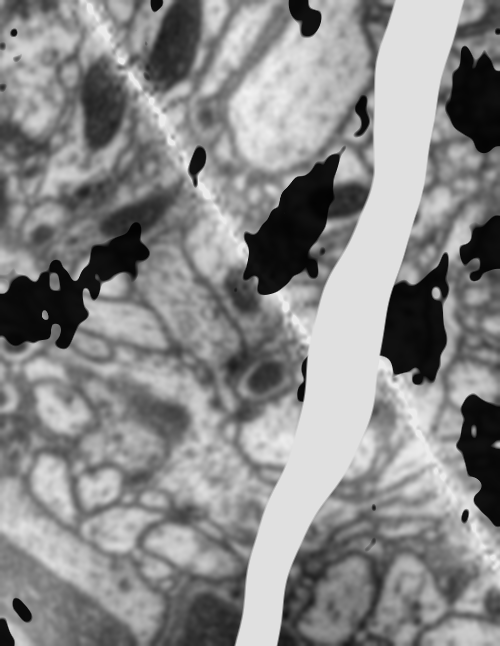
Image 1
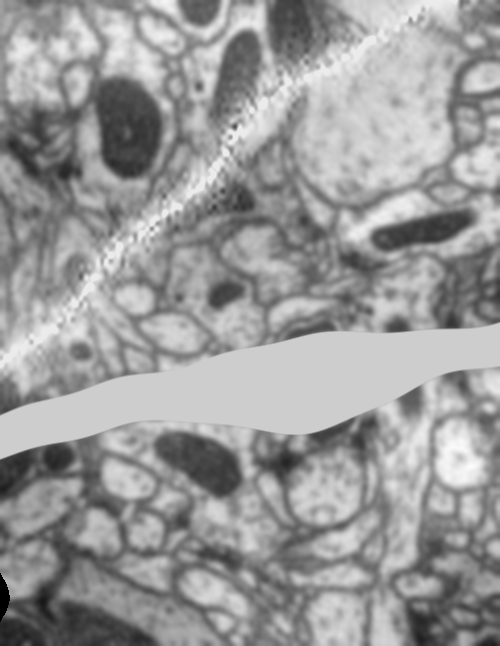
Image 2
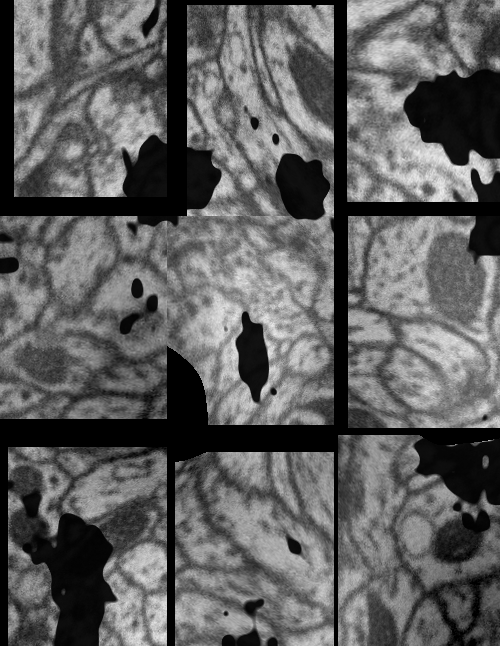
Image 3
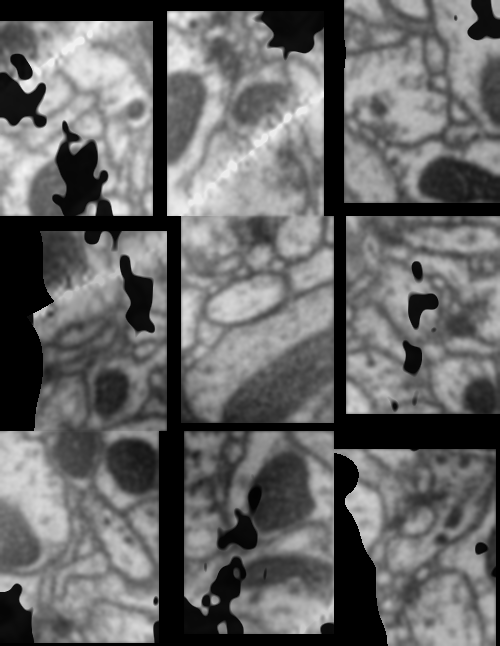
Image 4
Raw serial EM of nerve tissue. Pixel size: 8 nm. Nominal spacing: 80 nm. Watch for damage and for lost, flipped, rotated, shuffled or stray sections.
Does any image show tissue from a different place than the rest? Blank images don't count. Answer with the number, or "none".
3

